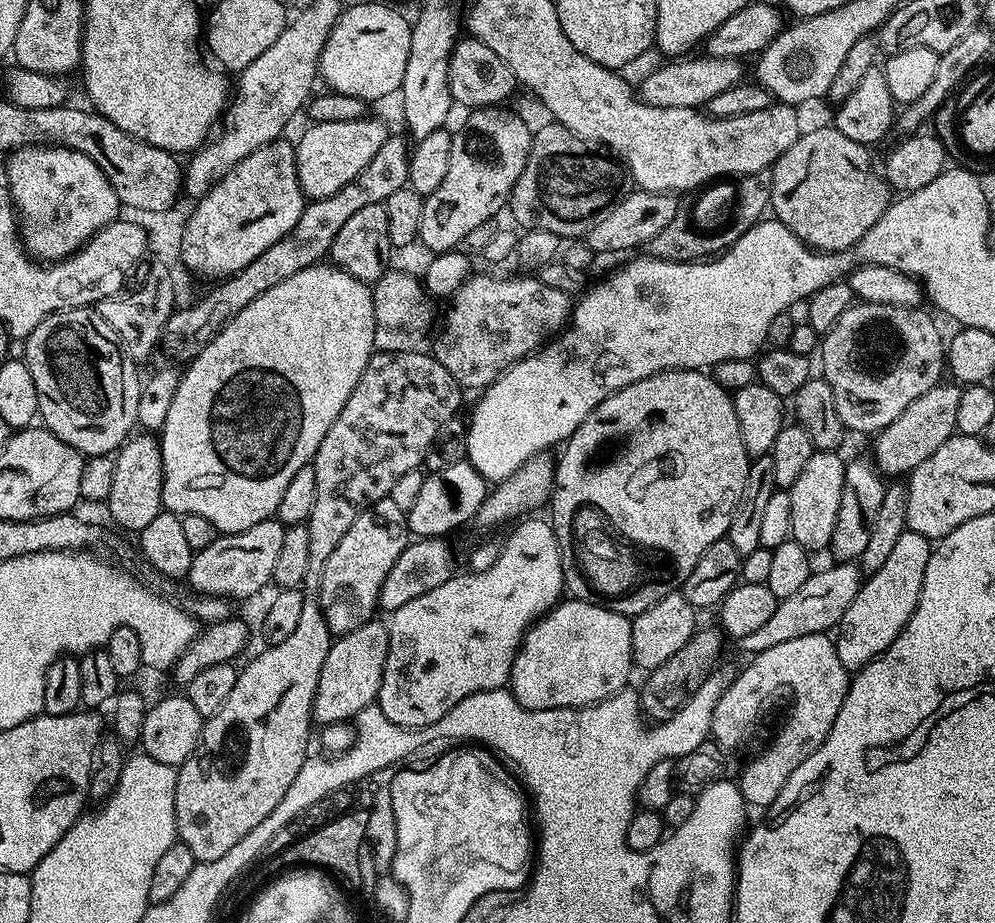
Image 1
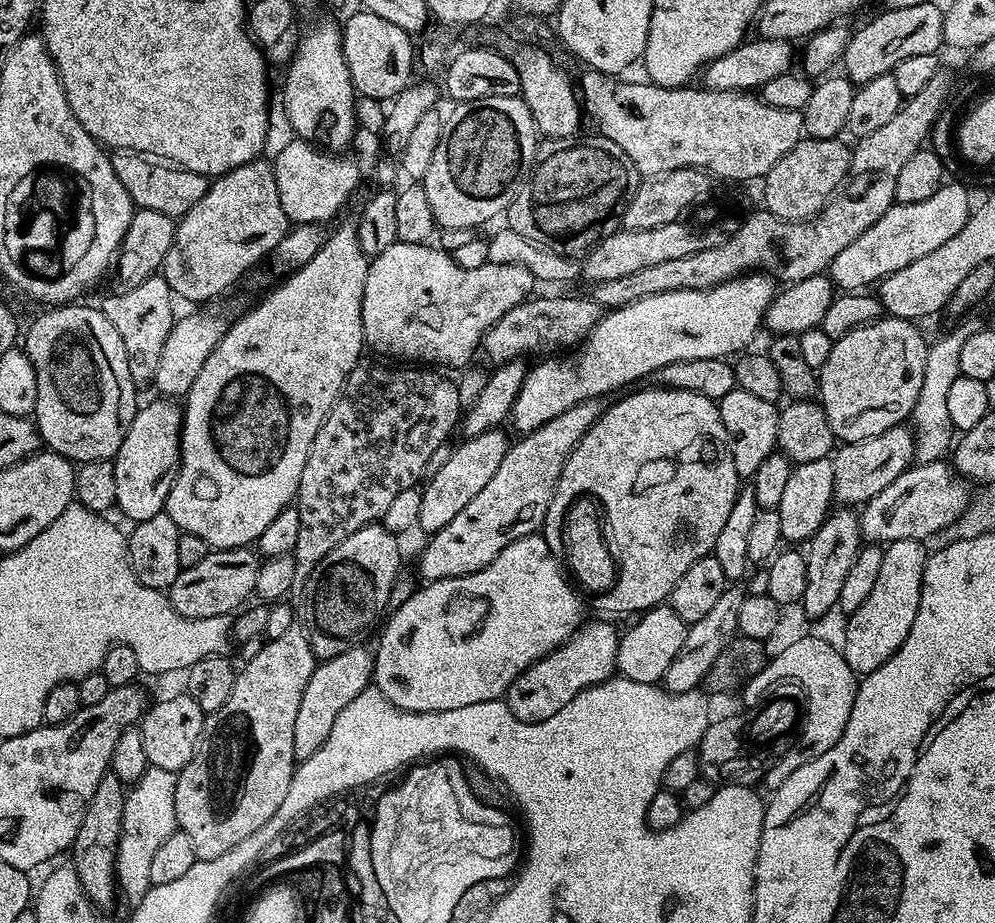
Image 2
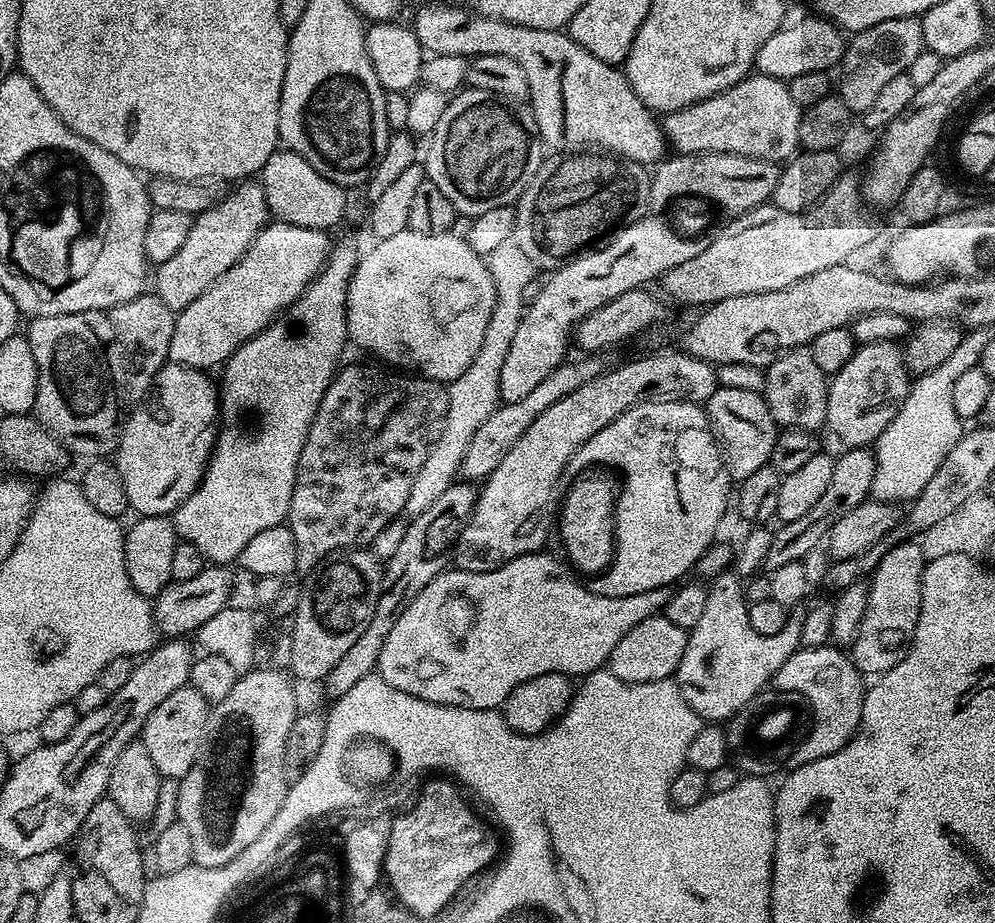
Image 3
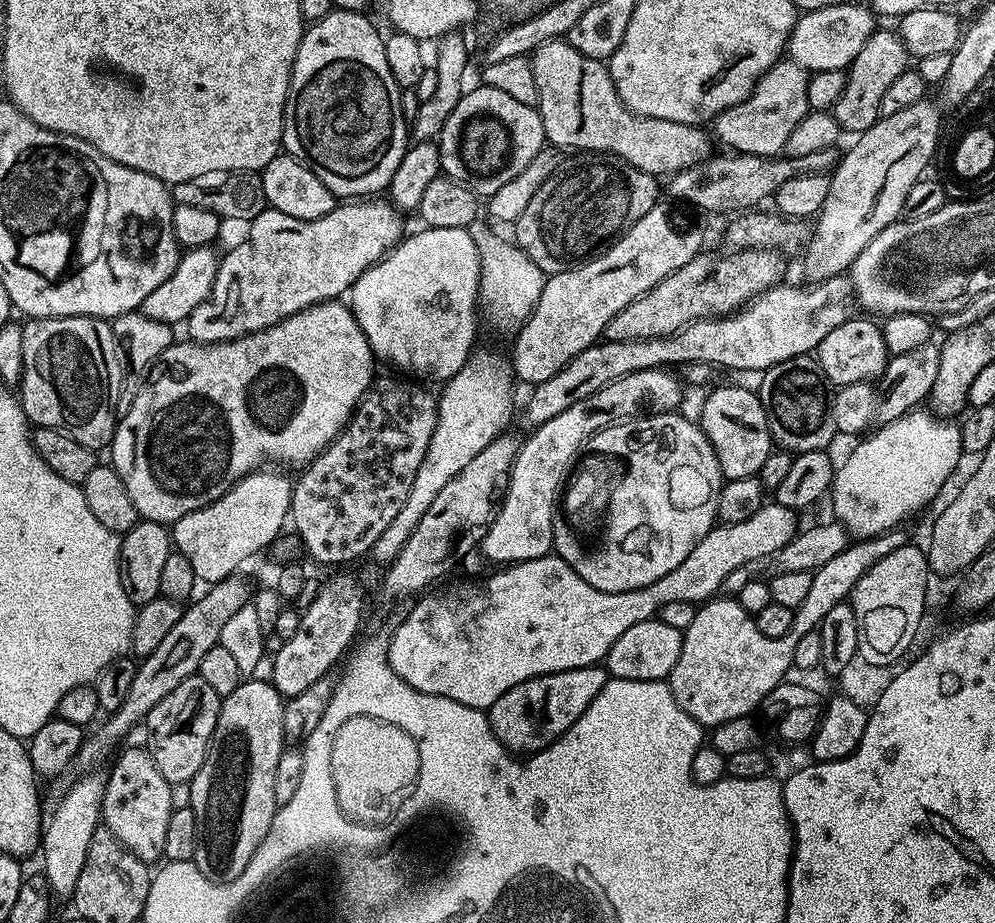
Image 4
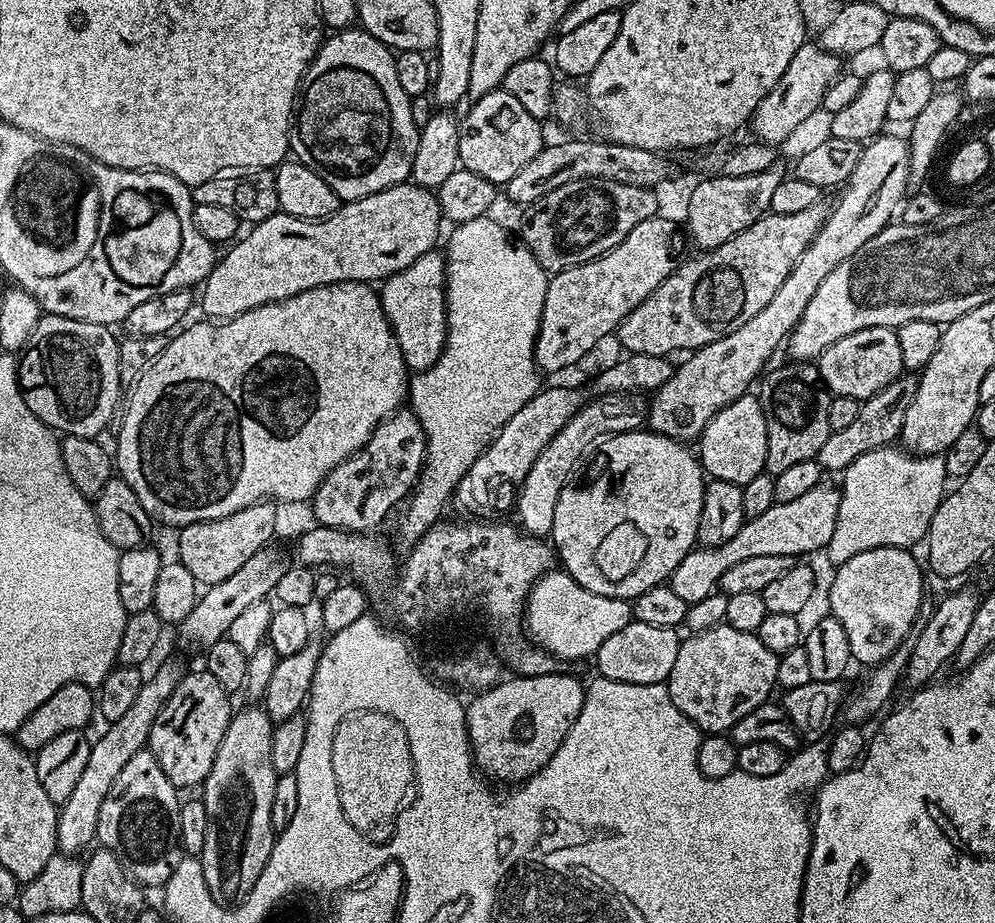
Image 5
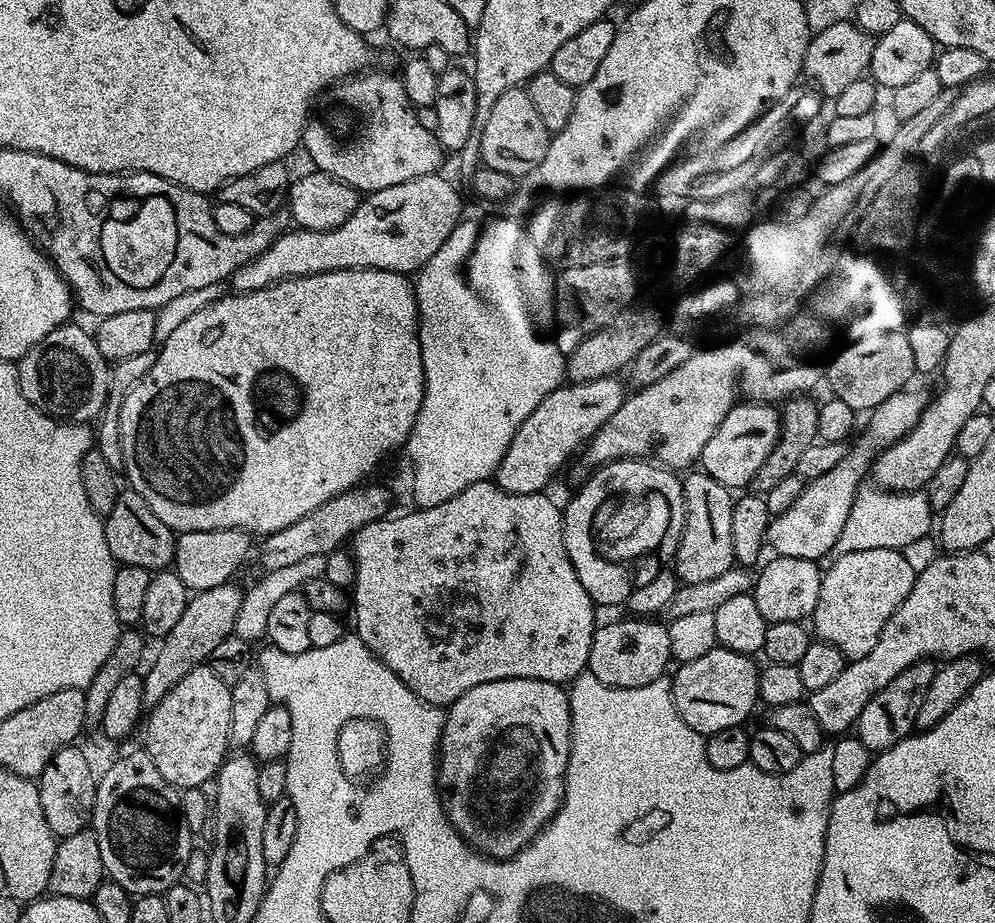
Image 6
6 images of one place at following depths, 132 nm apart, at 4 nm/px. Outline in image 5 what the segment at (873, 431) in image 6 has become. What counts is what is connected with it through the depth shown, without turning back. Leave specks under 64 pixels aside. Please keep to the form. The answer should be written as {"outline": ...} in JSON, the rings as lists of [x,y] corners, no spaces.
{"outline":[[[821,482],[806,494],[793,498],[790,502],[774,503],[770,510],[745,519],[744,525],[730,538],[730,542],[722,542],[717,548],[697,546],[680,565],[672,571],[670,583],[674,594],[682,597],[682,602],[693,604],[702,602],[702,598],[717,591],[722,574],[730,570],[730,566],[738,566],[738,562],[755,556],[774,556],[786,554],[804,558],[807,552],[818,553],[824,550],[834,535],[835,522],[838,519],[840,505],[840,489],[834,483]]]}

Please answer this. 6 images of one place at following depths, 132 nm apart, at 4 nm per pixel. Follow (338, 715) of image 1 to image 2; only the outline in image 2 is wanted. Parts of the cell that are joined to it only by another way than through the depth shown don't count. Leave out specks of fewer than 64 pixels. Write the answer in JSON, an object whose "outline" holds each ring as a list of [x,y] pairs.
{"outline":[[[361,646],[347,648],[342,654],[330,657],[329,660],[317,663],[310,682],[306,682],[306,690],[302,694],[302,702],[298,706],[298,718],[294,718],[294,754],[297,761],[310,758],[330,738],[330,730],[338,714],[358,694],[369,687],[374,680],[374,656]]]}

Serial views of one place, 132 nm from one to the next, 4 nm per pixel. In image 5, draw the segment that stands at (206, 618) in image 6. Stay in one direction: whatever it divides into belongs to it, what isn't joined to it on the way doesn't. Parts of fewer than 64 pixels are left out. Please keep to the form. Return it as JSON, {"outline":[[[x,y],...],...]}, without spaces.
{"outline":[[[164,664],[153,676],[144,681],[142,690],[138,690],[138,699],[126,710],[126,715],[111,721],[100,737],[92,740],[90,758],[86,762],[86,770],[82,770],[82,778],[78,778],[78,786],[74,786],[74,794],[59,805],[56,818],[56,847],[64,854],[80,854],[80,851],[96,840],[98,826],[98,810],[102,810],[102,801],[110,794],[110,786],[114,786],[114,778],[122,771],[122,766],[134,758],[134,754],[145,751],[150,730],[154,726],[154,718],[166,706],[170,694],[180,685],[182,669],[176,664]]]}

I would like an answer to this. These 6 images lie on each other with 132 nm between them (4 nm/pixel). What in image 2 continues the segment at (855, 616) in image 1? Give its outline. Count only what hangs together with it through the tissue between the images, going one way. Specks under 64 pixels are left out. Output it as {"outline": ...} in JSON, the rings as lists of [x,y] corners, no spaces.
{"outline":[[[893,540],[884,548],[882,567],[878,578],[874,581],[874,590],[870,590],[866,602],[858,606],[847,617],[848,625],[844,628],[844,644],[842,651],[850,670],[861,677],[869,676],[882,662],[886,662],[906,642],[906,634],[910,634],[910,626],[914,626],[914,618],[918,615],[918,602],[922,598],[922,578],[924,567],[928,561],[930,552],[923,540]]]}

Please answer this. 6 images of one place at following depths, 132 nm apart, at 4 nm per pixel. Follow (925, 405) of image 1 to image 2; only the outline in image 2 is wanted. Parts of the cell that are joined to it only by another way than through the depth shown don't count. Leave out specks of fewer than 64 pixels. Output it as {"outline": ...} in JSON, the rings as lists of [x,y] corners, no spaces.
{"outline":[[[896,424],[874,438],[853,444],[841,443],[831,457],[834,466],[833,497],[844,506],[860,506],[874,499],[882,494],[882,490],[886,490],[886,486],[890,486],[890,482],[894,482],[894,478],[898,478],[898,474],[912,467],[917,459],[917,451],[917,437],[912,437],[911,430],[904,424]]]}

